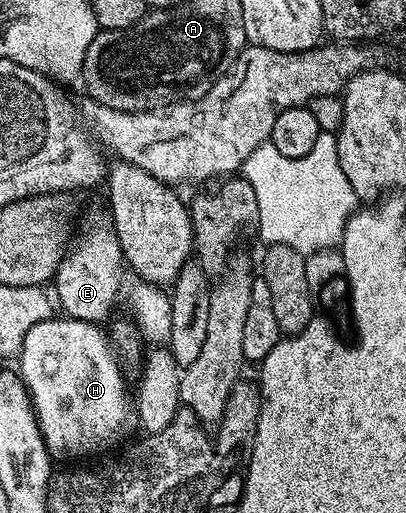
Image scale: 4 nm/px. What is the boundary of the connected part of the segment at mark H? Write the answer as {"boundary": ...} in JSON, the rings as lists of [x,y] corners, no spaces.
{"boundary":[[[71,319],[56,320],[43,321],[26,331],[26,339],[18,354],[18,374],[31,398],[36,422],[40,425],[49,454],[56,459],[88,457],[100,448],[108,449],[111,445],[118,444],[124,437],[128,411],[130,415],[128,389],[124,386],[125,374],[105,330],[103,333],[99,324]]]}

